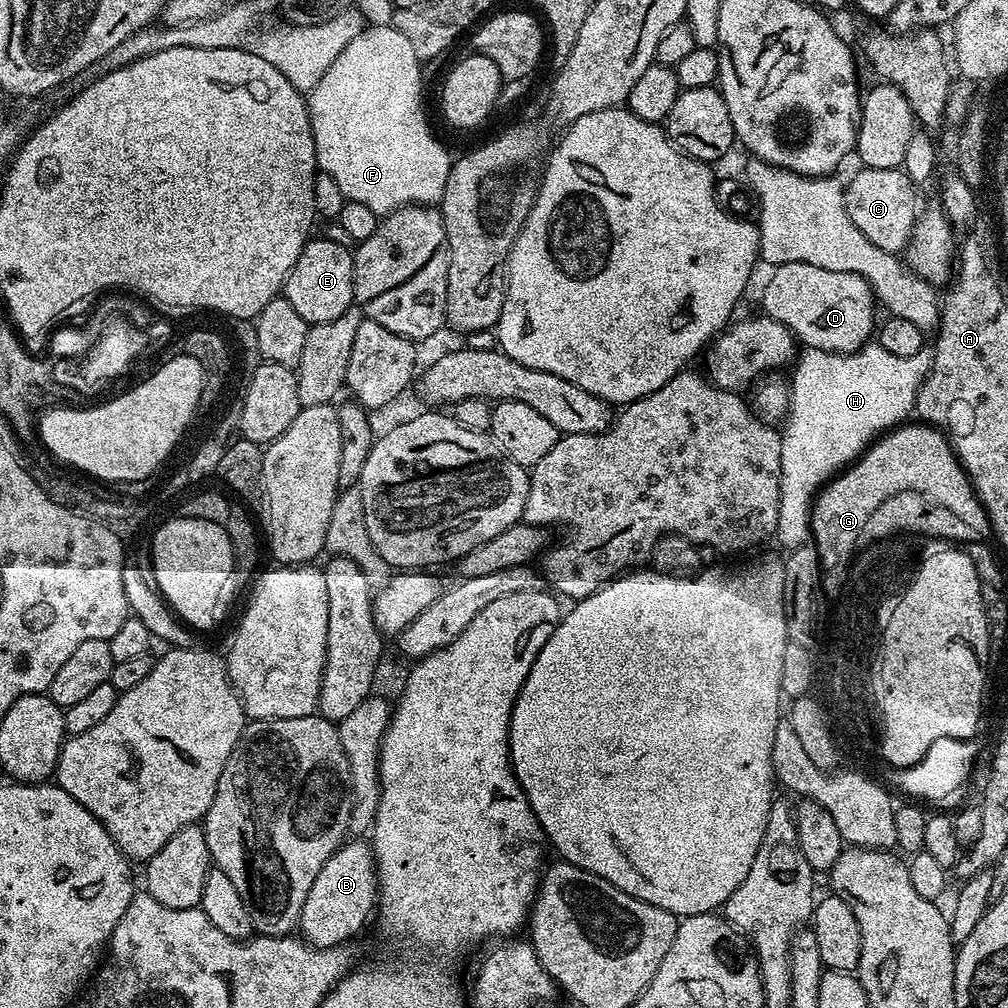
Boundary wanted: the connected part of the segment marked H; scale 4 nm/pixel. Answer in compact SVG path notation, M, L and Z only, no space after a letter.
M869 342L857 352L841 354L838 352L823 352L817 348L810 348L799 353L795 361L794 369L796 373L792 376L792 396L788 405L788 415L786 423L782 428L780 441L782 442L782 474L780 475L780 505L778 506L778 522L776 523L775 539L780 539L780 544L784 550L791 550L809 543L810 540L810 513L816 498L816 493L849 464L860 459L865 448L873 443L881 434L903 425L905 421L913 415L916 407L916 395L922 386L922 382L928 376L928 371L932 368L932 354L927 347L918 350L918 354L910 354L910 358L898 358L898 354L890 354L879 342Z

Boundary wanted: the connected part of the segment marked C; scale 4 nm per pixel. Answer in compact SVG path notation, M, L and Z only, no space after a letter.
M861 167L859 171L853 174L852 181L847 181L844 190L846 214L850 214L850 222L854 222L854 226L858 226L858 230L862 230L862 234L866 234L866 238L870 238L870 242L874 242L874 246L878 246L878 250L903 253L912 238L912 228L918 219L918 211L916 212L917 185L907 176L903 167L887 168L886 170Z

